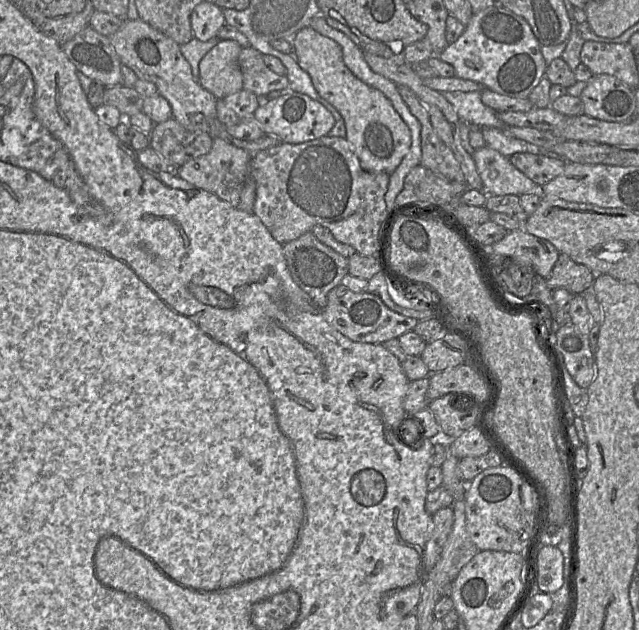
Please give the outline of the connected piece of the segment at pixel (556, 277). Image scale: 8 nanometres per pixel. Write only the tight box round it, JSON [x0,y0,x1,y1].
[546,253,597,295]

